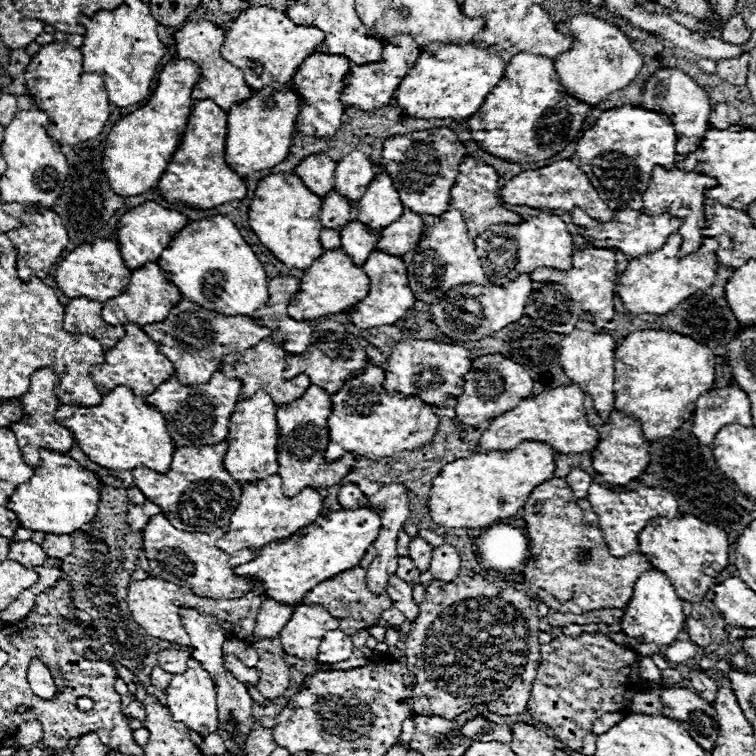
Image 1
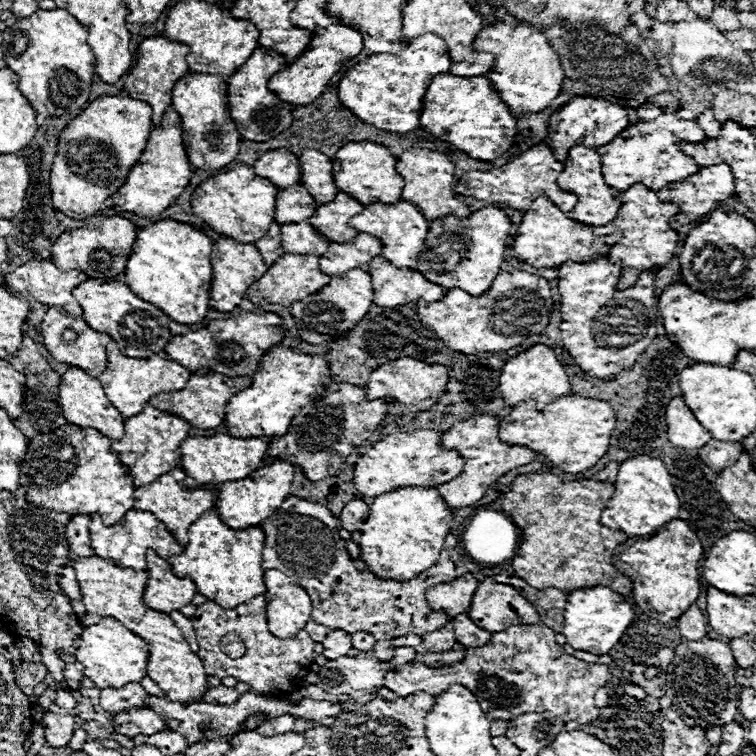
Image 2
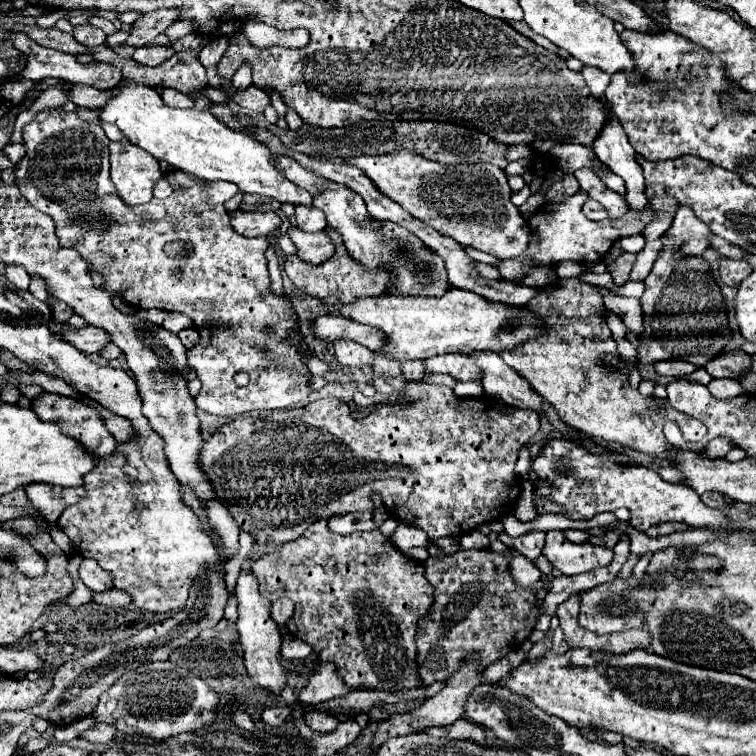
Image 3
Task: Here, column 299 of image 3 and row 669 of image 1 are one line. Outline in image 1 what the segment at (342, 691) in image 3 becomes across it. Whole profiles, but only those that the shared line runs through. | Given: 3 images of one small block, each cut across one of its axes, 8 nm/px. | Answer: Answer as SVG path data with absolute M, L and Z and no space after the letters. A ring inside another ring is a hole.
M696 668L696 670L692 670L692 684L694 684L696 692L698 692L704 700L708 700L710 704L714 702L716 692L718 692L718 682L716 682L714 678L706 676L706 674L704 674L704 670Z

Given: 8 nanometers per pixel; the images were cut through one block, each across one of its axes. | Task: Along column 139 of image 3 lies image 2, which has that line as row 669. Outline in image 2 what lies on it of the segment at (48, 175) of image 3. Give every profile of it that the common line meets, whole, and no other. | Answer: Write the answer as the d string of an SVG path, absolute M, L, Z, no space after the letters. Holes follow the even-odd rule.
M256 596L256 598L248 600L246 604L240 604L230 610L224 610L210 600L200 604L196 614L190 618L190 622L196 630L198 646L200 646L198 656L204 664L208 676L218 676L218 678L234 676L238 682L246 682L254 692L272 694L276 690L278 692L296 690L302 684L302 680L306 678L310 664L316 658L316 654L314 654L316 642L310 640L308 632L304 632L304 630L300 630L294 640L282 640L282 638L272 636L272 632L268 630L264 606L266 606L264 596ZM202 608L206 608L206 610L202 610ZM226 634L238 634L246 642L244 658L232 660L220 650L220 640Z

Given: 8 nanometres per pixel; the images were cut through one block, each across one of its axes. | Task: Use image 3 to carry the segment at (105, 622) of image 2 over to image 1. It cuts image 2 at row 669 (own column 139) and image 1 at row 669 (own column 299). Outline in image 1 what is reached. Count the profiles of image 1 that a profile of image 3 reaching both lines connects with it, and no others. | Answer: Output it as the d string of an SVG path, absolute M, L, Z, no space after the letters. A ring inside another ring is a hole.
M188 658L186 666L188 666L186 672L174 674L166 688L168 710L176 722L184 722L190 730L196 730L202 738L206 738L208 734L216 732L216 728L218 728L218 706L216 706L214 684L212 684L210 674L200 666L198 660Z

